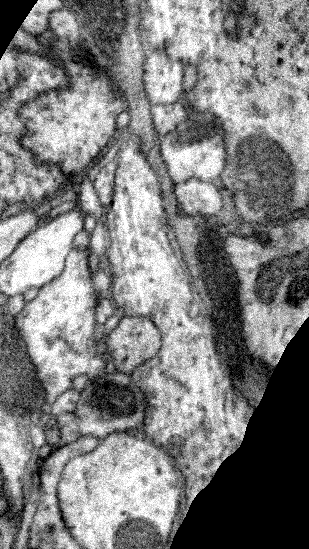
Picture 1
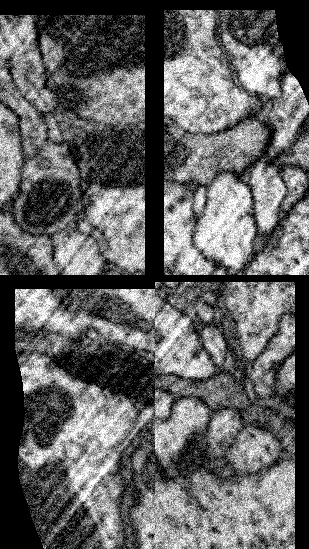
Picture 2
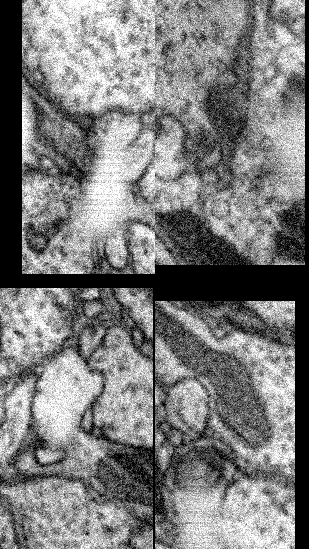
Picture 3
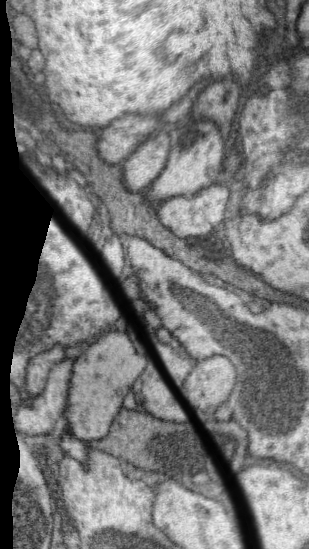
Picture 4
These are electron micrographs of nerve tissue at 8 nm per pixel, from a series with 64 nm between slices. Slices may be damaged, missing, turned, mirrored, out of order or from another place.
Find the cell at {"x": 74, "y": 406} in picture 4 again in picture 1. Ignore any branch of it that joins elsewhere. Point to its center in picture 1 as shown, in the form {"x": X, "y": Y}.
{"x": 40, "y": 259}

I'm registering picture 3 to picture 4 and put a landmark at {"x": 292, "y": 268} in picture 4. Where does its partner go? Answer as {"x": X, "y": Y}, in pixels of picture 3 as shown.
{"x": 266, "y": 252}

